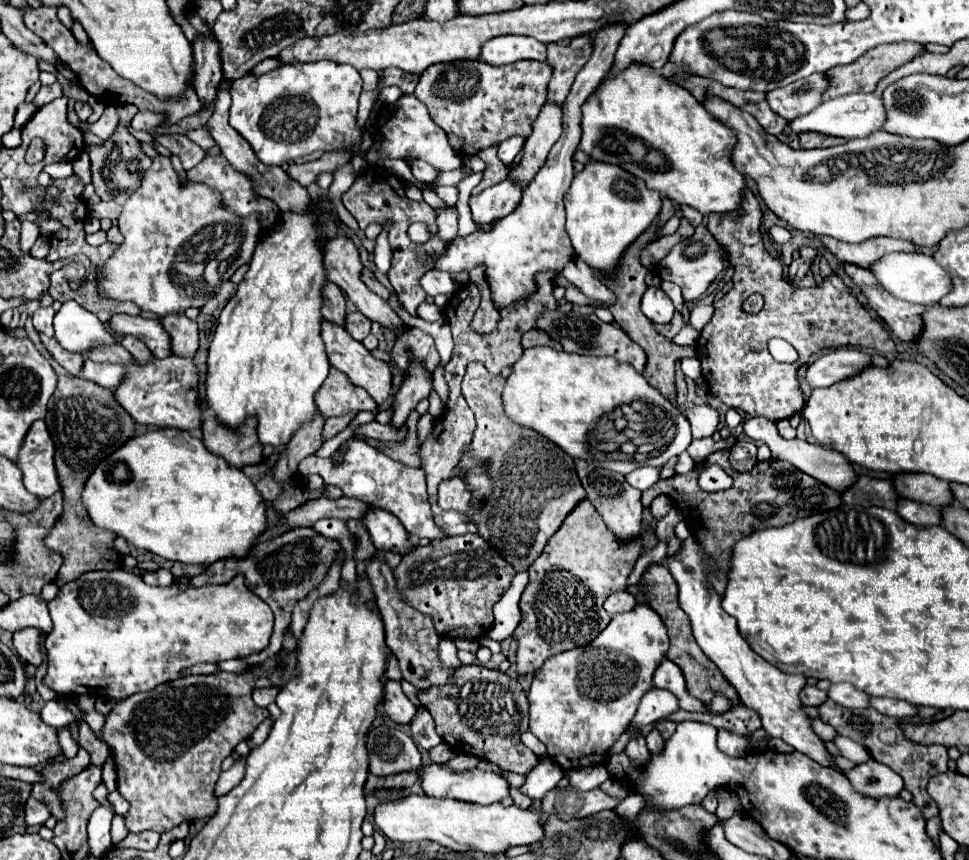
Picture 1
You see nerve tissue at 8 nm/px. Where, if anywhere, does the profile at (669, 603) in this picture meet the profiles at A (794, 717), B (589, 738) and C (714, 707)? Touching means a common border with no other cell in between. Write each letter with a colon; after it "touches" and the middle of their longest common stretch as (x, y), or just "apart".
A: touches (695, 637)
B: touches (661, 620)
C: touches (724, 695)

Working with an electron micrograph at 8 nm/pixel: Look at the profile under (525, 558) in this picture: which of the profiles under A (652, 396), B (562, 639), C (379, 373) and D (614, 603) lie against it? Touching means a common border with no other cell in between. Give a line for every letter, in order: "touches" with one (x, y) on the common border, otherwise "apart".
A: touches (528, 426)
B: touches (555, 532)
C: apart
D: apart

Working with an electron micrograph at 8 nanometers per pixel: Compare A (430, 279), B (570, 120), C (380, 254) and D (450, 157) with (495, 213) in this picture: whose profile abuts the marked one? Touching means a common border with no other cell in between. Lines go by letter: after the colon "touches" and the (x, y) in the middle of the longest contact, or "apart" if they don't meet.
A: apart
B: touches (514, 208)
C: apart
D: apart

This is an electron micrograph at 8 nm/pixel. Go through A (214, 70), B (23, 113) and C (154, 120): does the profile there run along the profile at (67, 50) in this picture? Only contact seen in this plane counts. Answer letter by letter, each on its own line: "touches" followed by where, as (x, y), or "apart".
A: touches (197, 95)
B: apart
C: touches (156, 112)

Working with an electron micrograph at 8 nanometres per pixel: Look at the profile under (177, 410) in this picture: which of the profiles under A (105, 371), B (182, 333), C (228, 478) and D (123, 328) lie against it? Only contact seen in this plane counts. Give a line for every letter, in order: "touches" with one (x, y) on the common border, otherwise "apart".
A: touches (123, 379)
B: touches (182, 356)
C: touches (171, 428)
D: touches (162, 358)

